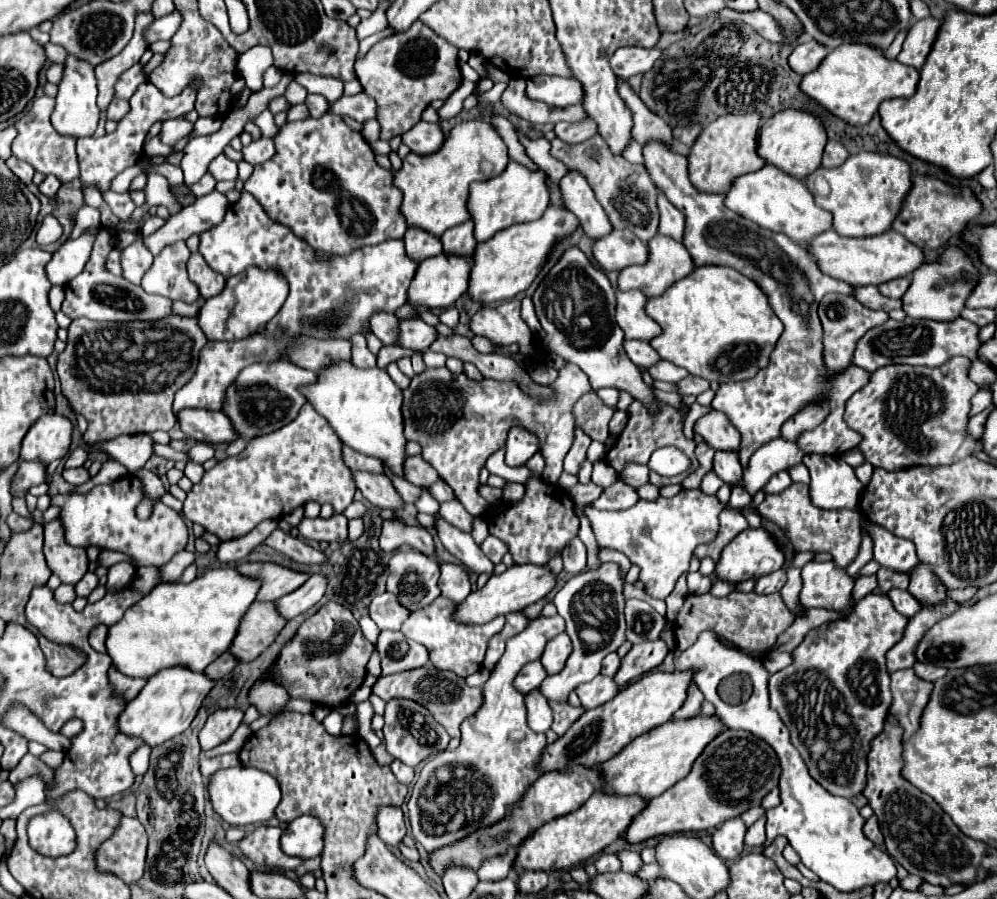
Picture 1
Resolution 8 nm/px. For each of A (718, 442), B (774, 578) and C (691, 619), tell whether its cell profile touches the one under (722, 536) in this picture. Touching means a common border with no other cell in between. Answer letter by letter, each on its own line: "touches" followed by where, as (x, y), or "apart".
A: apart
B: apart
C: apart

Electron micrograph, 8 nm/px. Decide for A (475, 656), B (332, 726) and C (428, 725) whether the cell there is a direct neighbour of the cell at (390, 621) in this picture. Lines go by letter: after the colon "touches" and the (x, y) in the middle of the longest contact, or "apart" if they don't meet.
A: touches (403, 621)
B: apart
C: apart

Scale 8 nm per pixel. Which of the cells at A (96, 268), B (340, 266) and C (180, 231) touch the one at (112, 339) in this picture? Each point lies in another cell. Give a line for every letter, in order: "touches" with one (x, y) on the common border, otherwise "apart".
A: touches (120, 322)
B: touches (188, 380)
C: apart

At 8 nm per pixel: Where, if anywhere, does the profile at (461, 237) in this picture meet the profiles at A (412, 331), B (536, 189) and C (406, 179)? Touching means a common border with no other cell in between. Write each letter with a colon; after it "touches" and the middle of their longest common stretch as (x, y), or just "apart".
A: apart
B: touches (473, 230)
C: touches (455, 225)

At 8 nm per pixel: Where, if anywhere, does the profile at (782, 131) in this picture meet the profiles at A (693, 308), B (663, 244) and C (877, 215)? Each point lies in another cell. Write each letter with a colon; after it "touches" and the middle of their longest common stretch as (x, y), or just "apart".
A: apart
B: apart
C: touches (810, 173)

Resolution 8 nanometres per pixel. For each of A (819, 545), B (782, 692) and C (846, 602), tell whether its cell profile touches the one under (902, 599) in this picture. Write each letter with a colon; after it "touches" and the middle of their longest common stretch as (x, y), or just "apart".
A: apart
B: touches (896, 608)
C: apart

